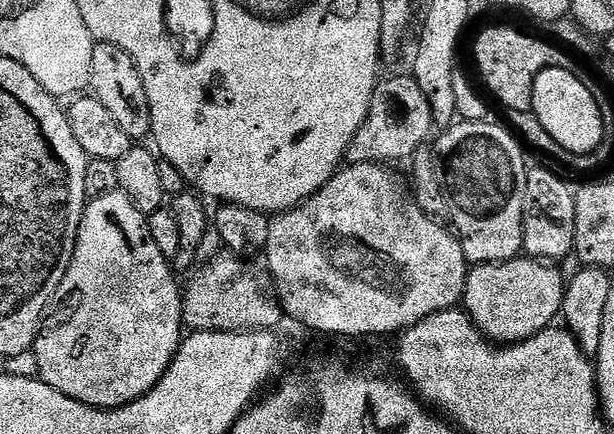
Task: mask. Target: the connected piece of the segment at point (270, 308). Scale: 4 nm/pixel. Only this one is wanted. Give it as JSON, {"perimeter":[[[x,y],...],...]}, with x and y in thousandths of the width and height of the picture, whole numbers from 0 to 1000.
{"perimeter":[[[360,585],[326,620],[296,682],[298,737],[308,763],[446,760],[463,737],[448,650],[428,606],[389,588]]]}

